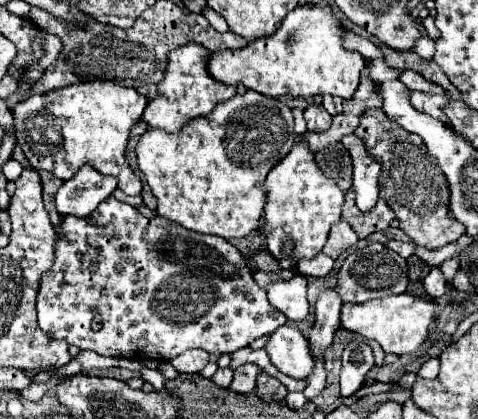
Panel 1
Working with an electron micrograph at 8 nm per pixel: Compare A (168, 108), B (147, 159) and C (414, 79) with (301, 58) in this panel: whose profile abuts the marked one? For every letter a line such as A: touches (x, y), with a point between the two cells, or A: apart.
A: touches (214, 77)
B: touches (263, 93)
C: apart

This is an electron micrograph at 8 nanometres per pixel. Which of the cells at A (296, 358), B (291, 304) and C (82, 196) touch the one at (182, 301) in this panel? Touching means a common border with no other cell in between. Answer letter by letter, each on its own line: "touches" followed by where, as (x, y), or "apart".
A: touches (278, 327)
B: touches (275, 306)
C: touches (90, 213)

